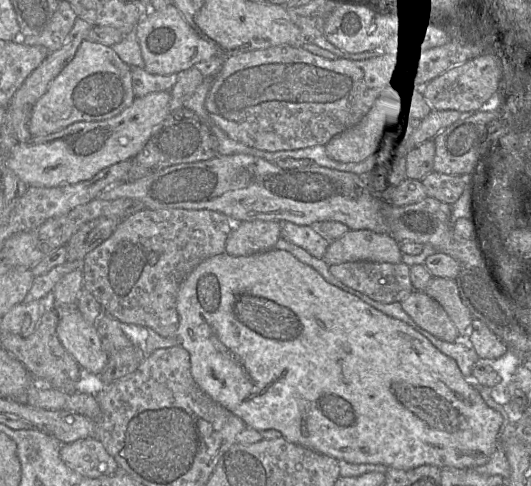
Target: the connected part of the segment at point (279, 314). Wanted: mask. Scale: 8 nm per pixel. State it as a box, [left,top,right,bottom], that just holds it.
[177,248,503,470]

